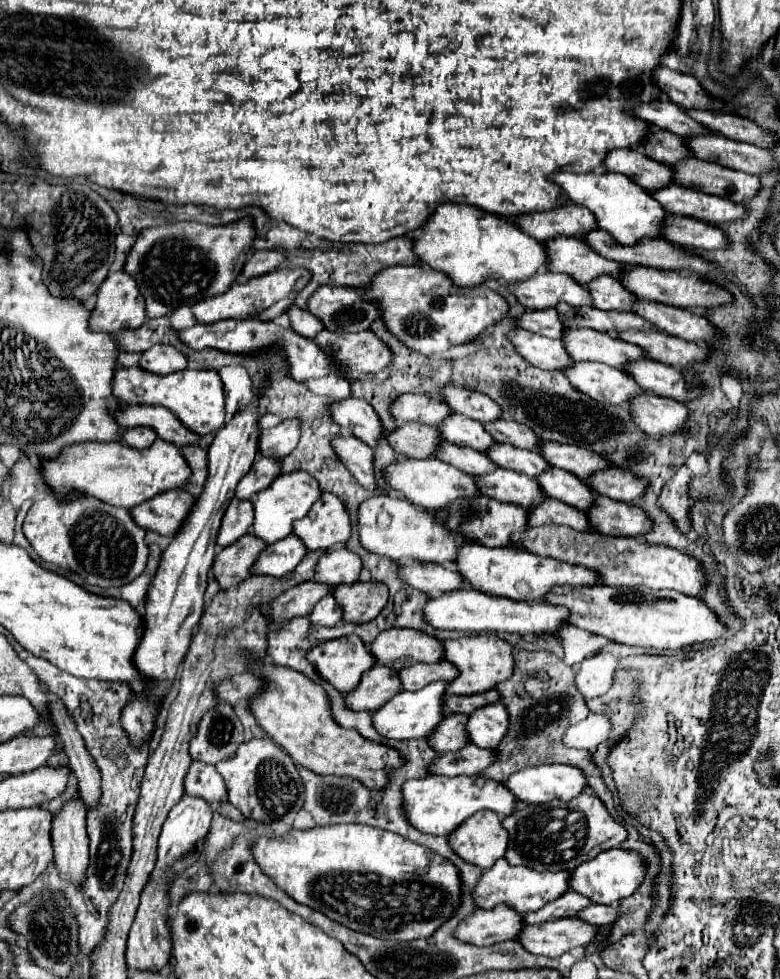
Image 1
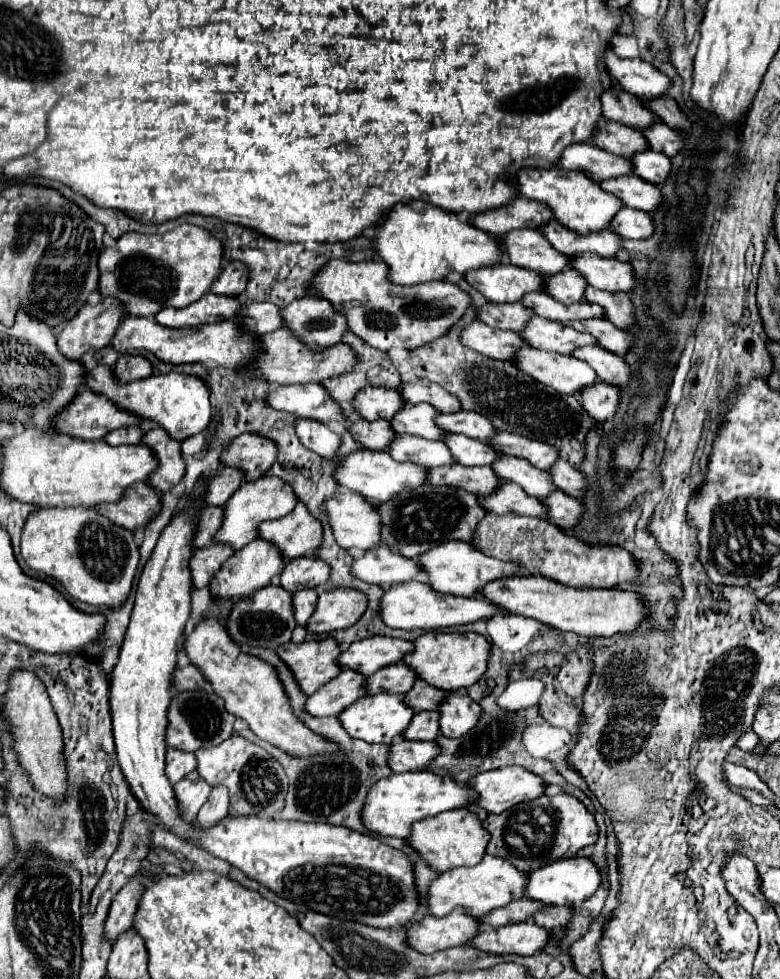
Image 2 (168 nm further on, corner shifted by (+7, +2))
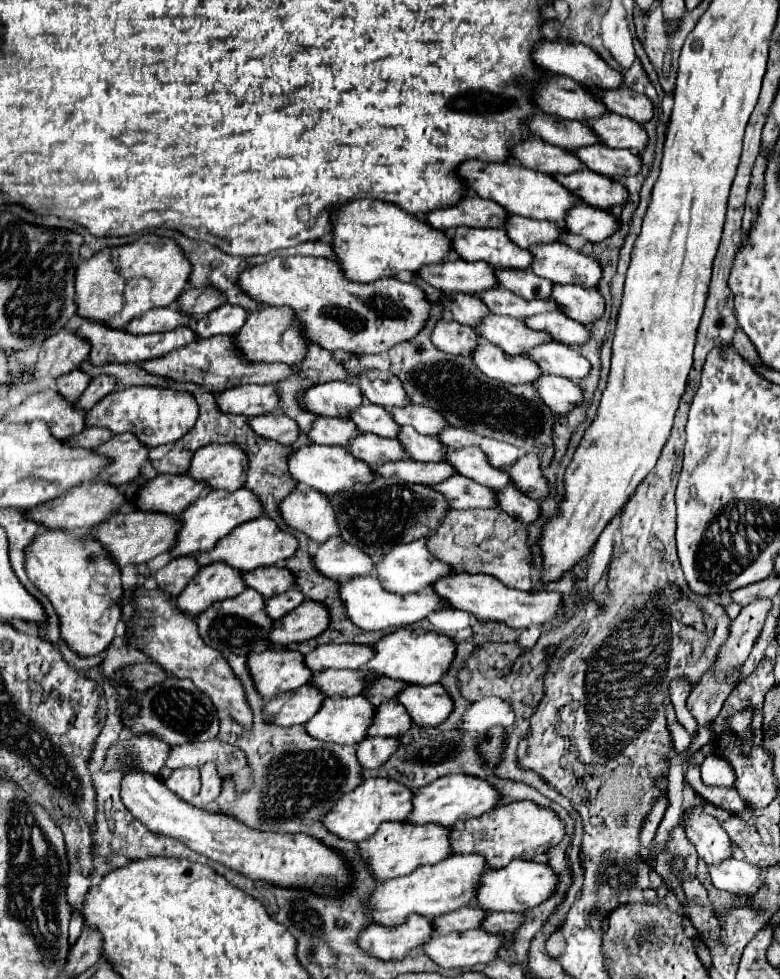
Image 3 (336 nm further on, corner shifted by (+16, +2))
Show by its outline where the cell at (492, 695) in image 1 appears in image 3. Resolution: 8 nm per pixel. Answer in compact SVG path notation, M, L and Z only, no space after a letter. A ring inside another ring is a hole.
M380 677L362 695L368 697L368 701L378 707L380 703L386 703L386 701L396 699L396 695L400 695L400 691L404 691L404 687L408 687L404 681L396 681L396 679L390 679L390 677Z

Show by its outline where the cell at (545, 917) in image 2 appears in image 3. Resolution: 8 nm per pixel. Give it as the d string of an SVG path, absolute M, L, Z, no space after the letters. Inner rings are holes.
M490 913L486 915L482 927L490 933L514 933L524 923L524 915L516 913Z

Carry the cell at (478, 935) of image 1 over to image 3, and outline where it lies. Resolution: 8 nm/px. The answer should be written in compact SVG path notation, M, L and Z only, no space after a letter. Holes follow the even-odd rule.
M410 915L402 925L370 925L360 935L358 945L378 959L404 959L406 955L418 951L432 937L432 933L432 919L424 915Z

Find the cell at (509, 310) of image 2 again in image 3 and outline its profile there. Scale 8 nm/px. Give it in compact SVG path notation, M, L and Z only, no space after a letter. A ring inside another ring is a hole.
M466 293L444 295L442 301L444 301L444 307L452 311L454 321L458 321L462 325L476 327L476 323L480 323L480 319L484 319L484 315L490 315L488 307L484 307L484 303L474 295L466 295Z

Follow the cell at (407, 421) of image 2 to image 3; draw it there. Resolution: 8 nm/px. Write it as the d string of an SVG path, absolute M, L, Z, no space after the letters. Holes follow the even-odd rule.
M362 403L352 417L350 417L360 433L376 433L382 437L396 437L396 431L400 431L400 425L388 415L386 407L372 407L372 403Z

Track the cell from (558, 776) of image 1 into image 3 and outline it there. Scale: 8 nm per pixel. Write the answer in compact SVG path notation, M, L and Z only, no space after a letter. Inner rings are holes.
M444 775L430 785L424 785L414 791L414 811L406 821L410 823L440 823L446 827L454 827L460 821L472 819L476 815L484 815L492 811L502 799L500 789L496 789L486 779L474 775Z

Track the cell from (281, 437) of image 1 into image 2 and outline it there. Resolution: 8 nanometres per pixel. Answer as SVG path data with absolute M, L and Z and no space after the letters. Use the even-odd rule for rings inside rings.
M239 435L223 449L219 461L225 467L243 471L245 481L255 481L267 473L277 457L277 447L269 439L257 439L257 435Z

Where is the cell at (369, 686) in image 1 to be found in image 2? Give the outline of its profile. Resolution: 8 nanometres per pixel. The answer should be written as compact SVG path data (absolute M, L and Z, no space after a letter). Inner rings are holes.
M341 671L333 681L317 689L307 701L305 711L313 717L329 717L339 715L353 699L365 695L365 677L357 675L357 671Z

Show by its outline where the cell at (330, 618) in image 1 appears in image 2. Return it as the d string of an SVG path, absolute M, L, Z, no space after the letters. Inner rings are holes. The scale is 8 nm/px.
M305 589L305 591L297 591L293 595L293 613L295 613L295 621L297 625L305 625L309 615L315 611L315 603L317 603L317 593L315 589Z

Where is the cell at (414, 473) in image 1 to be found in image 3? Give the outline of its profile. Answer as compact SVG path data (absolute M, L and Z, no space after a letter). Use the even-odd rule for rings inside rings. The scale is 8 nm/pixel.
M310 445L296 449L290 459L290 473L298 483L306 483L318 491L324 491L326 495L336 495L340 491L348 491L348 487L354 487L356 483L372 483L378 475L374 475L372 467L354 455L348 455L346 447L334 447L334 445Z

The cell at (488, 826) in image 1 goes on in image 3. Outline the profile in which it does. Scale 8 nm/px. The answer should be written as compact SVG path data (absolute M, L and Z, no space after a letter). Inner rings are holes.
M388 821L388 823L382 823L382 827L376 831L374 837L358 843L358 847L376 879L392 879L400 875L410 875L412 871L416 871L416 867L422 867L422 865L436 865L448 859L450 855L454 855L450 845L450 833L452 829L436 827L434 823L414 825L414 823L402 823L402 821Z

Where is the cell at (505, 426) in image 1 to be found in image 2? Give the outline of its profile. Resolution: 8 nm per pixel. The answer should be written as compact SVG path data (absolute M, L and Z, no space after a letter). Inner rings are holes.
M457 411L457 413L439 413L435 417L435 423L443 431L451 433L463 433L467 437L487 441L489 435L495 435L497 429L489 423L489 419L483 419L481 415L473 411Z

